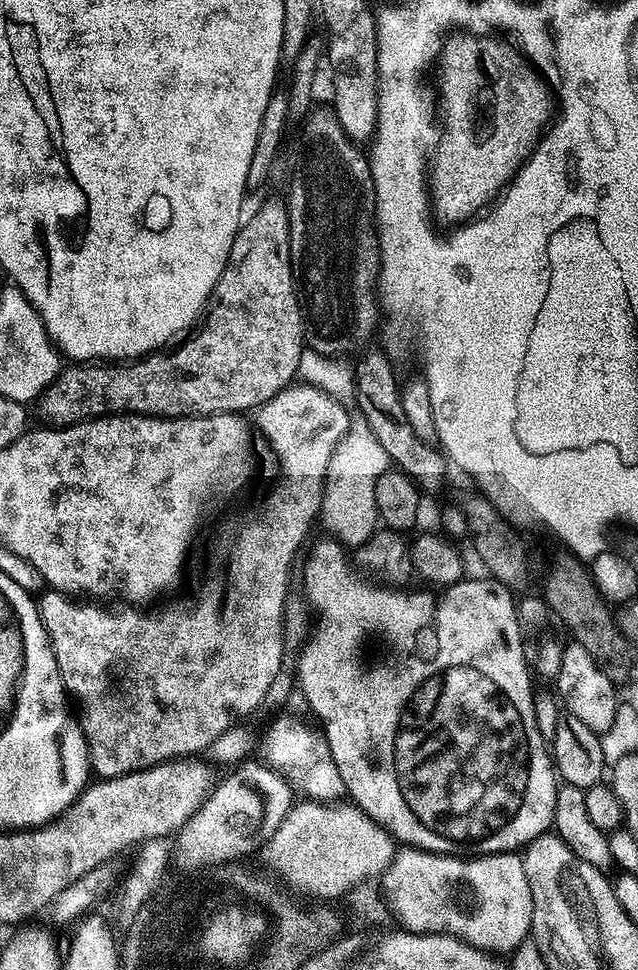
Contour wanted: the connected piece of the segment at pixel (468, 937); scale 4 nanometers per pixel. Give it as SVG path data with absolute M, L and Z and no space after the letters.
M405 847L398 852L396 863L388 872L387 891L387 911L404 920L403 927L407 931L453 936L489 954L515 952L517 946L529 939L532 930L530 882L526 882L523 859L511 852L461 858Z

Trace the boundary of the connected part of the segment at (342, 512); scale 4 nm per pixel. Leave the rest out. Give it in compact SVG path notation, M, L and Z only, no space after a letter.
M356 418L348 425L348 432L340 437L330 458L328 473L324 479L324 497L320 507L319 523L329 537L348 546L351 540L363 542L377 531L378 517L374 502L374 486L383 472L389 471L390 461L386 450L376 443L370 426L363 418Z

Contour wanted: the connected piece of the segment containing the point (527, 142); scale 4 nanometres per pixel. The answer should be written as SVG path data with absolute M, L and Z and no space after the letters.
M456 35L460 36L447 37L438 55L440 116L444 119L444 129L441 132L439 129L436 149L434 144L430 152L430 212L437 221L468 222L481 211L480 204L491 205L497 199L498 190L528 161L530 150L536 147L546 125L553 119L554 92L544 76L538 74L519 51L512 52L510 45L503 44L499 35Z

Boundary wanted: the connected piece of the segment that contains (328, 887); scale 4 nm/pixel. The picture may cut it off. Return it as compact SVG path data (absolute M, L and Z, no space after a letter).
M340 802L335 806L331 803L303 803L293 803L286 818L282 818L278 830L274 830L274 834L268 839L266 848L267 851L272 851L271 871L284 868L282 873L288 876L288 879L298 882L299 887L308 893L315 893L316 897L322 895L336 899L352 881L384 867L390 851L398 848L397 841L393 840L389 832L375 824L366 813L351 802Z

